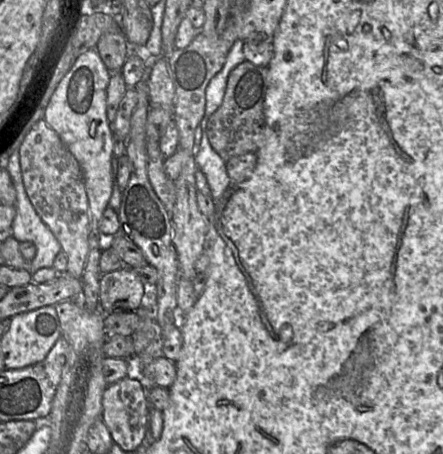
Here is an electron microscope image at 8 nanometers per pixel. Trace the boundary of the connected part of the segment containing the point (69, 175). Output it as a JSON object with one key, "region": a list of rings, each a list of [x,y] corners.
{"region":[[[44,119],[39,120],[26,135],[19,148],[19,155],[27,196],[65,252],[68,259],[66,273],[81,279],[91,246],[88,198],[81,167]]]}

